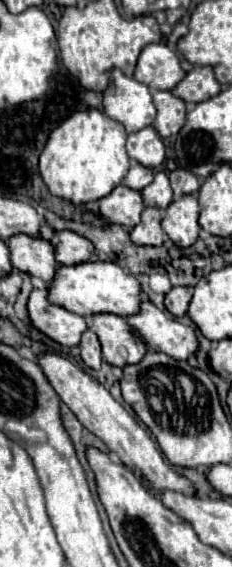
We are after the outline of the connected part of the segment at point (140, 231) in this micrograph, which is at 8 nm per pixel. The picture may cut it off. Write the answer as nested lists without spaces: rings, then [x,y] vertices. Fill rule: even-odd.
[[[145,208],[141,214],[141,222],[131,230],[131,242],[139,246],[161,246],[163,230],[161,230],[161,210]]]

